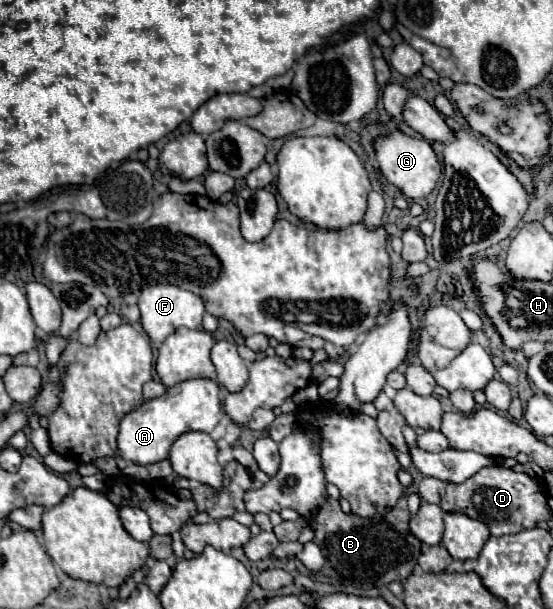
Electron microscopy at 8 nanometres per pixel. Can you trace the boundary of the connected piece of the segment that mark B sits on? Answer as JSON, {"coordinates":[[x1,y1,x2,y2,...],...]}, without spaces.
{"coordinates":[[327,498,323,508,317,512,315,518,311,518,309,526,315,532,313,542,321,548,325,556,325,566,321,568,321,576,325,576,329,584,333,586,353,586,361,590,369,588,381,588,389,582,405,582,407,576,411,576,413,568,417,566,417,558,421,556,421,542,411,534,409,530,409,510,407,510,407,498,399,498,397,506,387,512,387,516,373,516,373,518,359,518,353,514,343,514,337,500]]}

